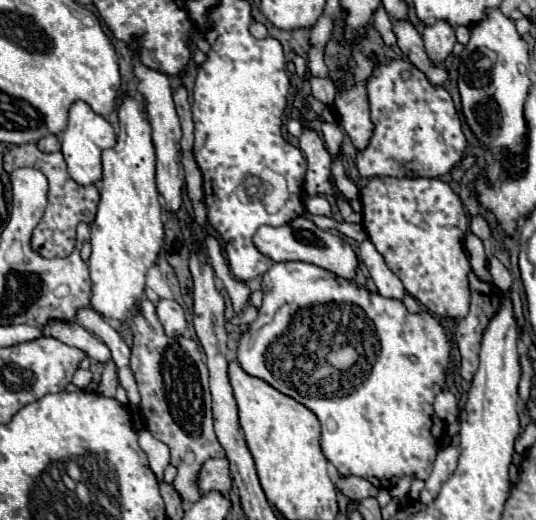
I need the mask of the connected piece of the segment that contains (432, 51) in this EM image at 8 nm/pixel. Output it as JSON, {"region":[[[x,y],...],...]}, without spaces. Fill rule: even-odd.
{"region":[[[437,22],[433,26],[427,26],[423,32],[425,52],[433,64],[441,64],[455,46],[455,30],[447,22]]]}

